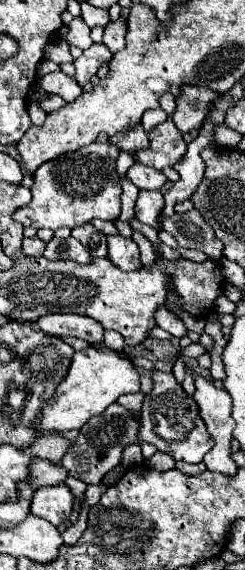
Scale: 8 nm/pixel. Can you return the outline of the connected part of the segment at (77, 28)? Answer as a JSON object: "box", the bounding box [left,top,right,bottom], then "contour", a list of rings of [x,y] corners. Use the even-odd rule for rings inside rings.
{"box":[65,16,93,50],"contour":[[[81,16],[74,18],[69,24],[69,28],[70,31],[65,40],[70,46],[77,46],[85,50],[93,44],[90,38],[90,28],[86,26]]]}

